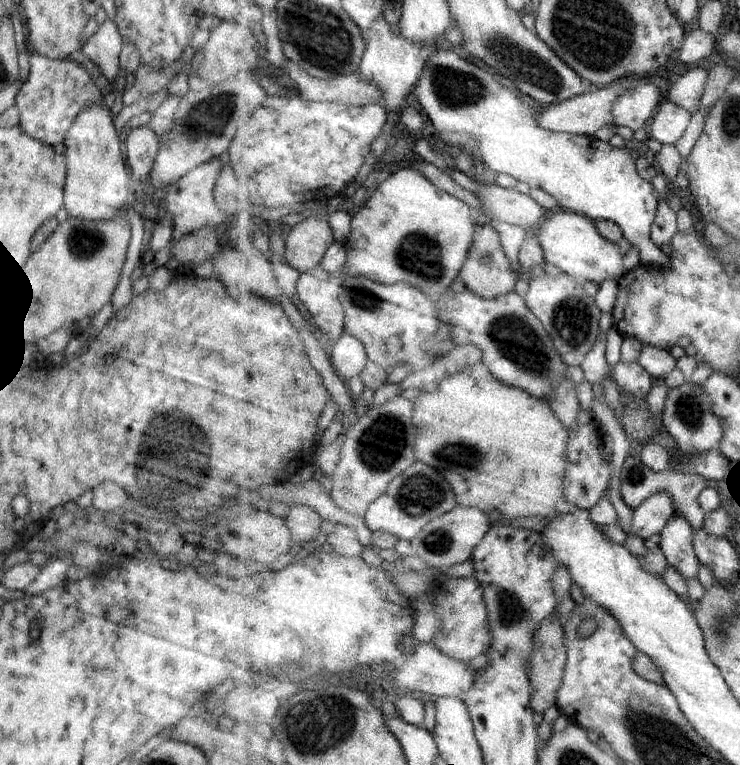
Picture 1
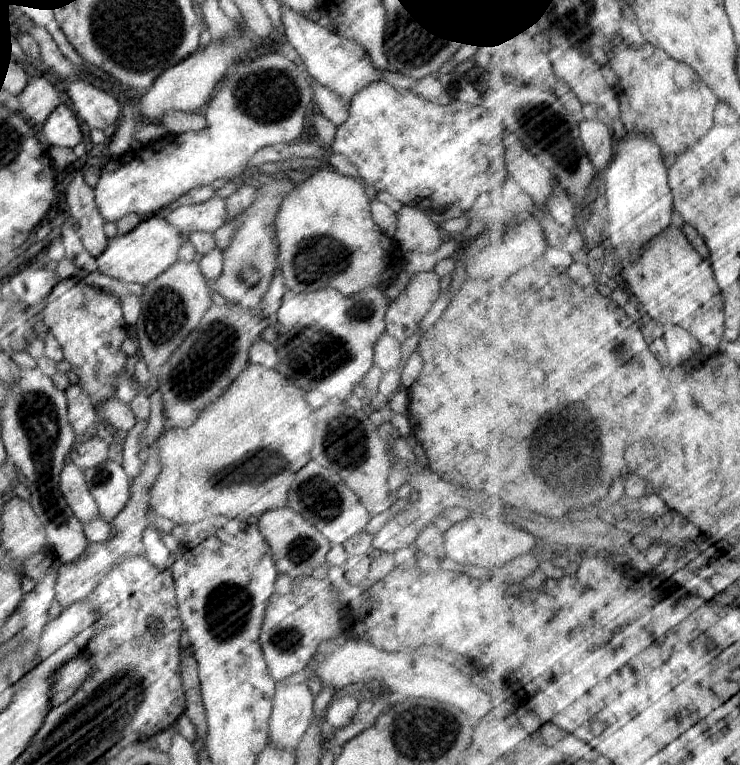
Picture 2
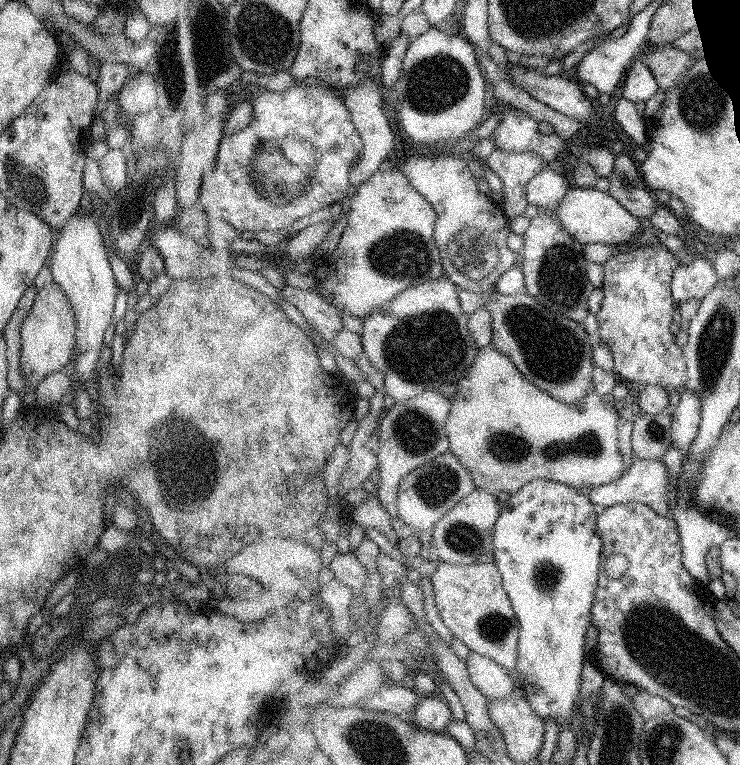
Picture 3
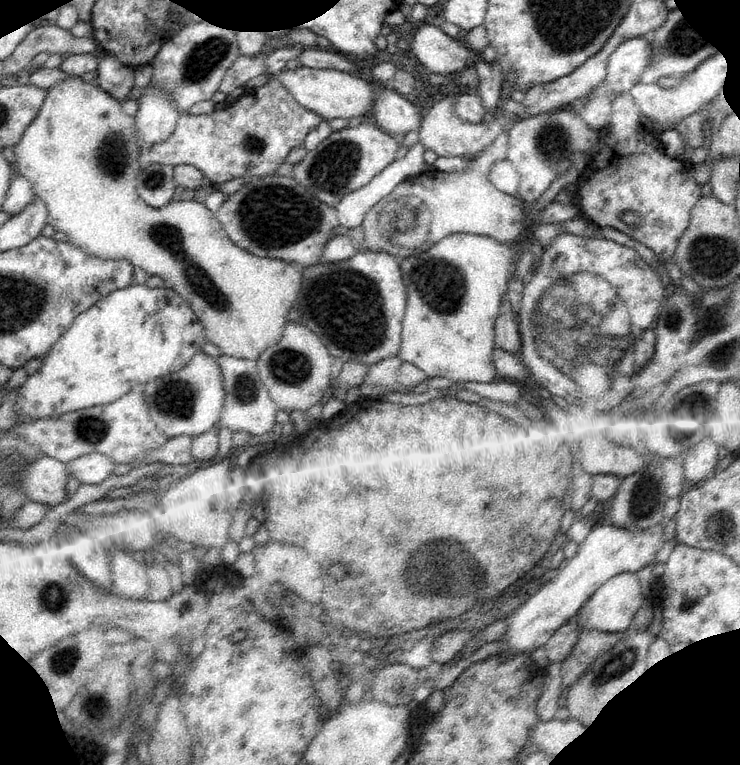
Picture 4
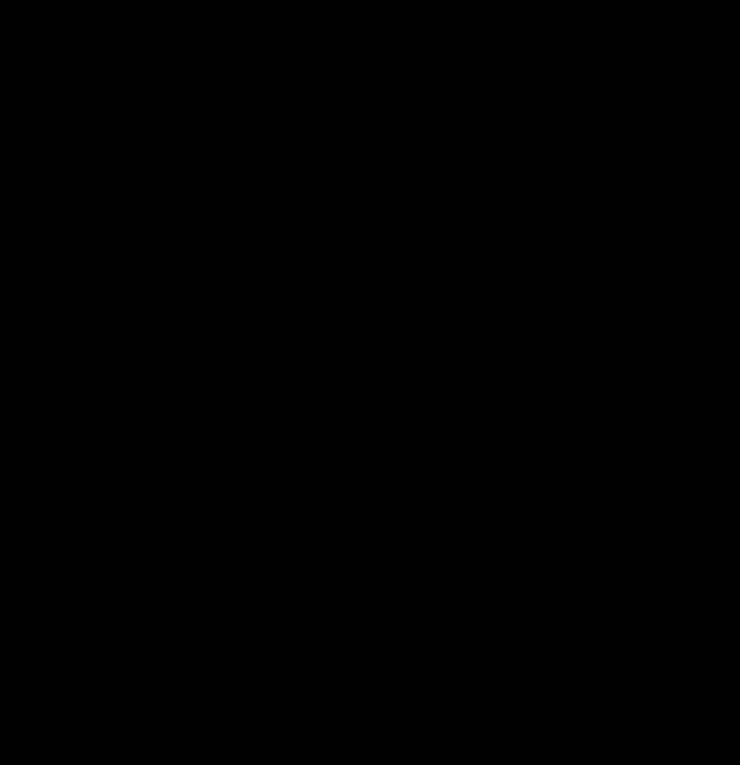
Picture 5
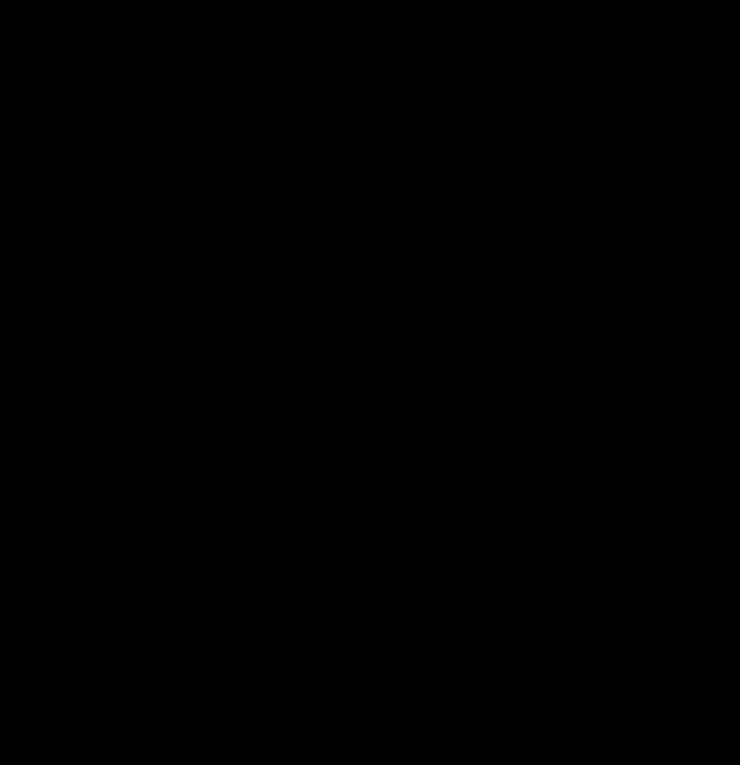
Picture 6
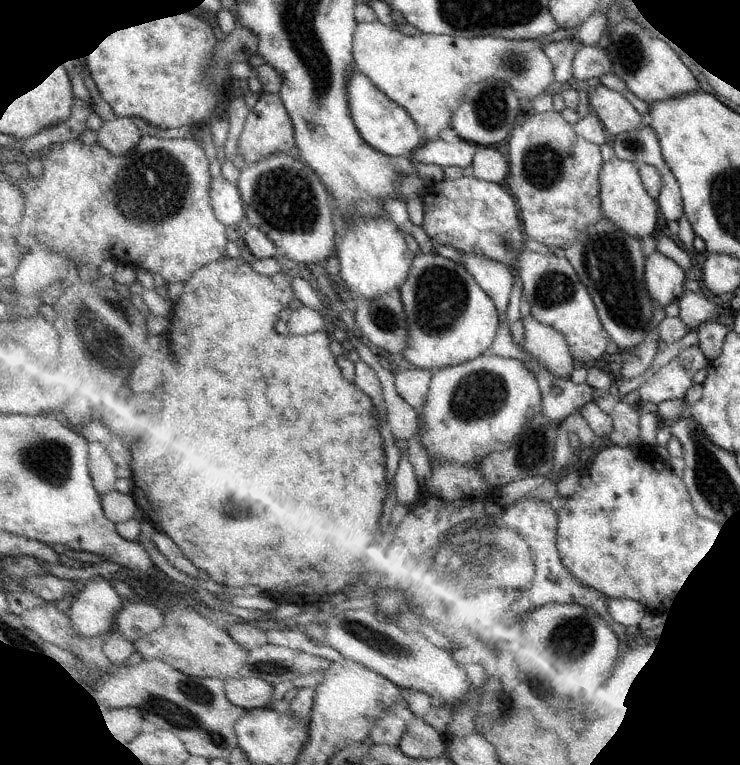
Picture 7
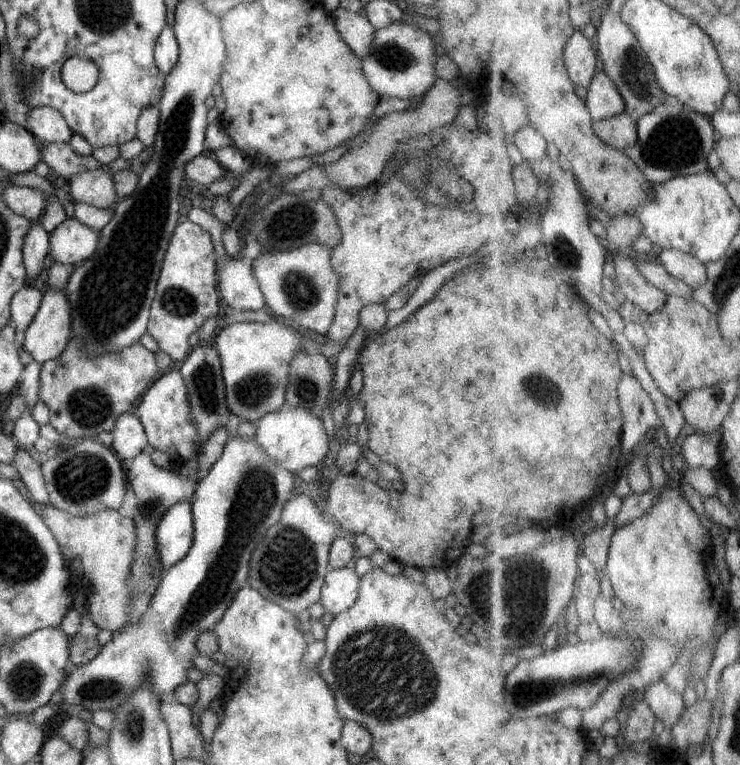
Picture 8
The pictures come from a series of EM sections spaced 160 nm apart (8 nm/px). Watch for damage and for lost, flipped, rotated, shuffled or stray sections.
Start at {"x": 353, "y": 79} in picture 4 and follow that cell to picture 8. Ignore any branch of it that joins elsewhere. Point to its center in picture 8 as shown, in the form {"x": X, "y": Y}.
{"x": 50, "y": 330}

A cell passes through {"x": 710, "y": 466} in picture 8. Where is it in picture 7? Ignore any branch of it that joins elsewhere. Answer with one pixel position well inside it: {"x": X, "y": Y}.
{"x": 96, "y": 601}

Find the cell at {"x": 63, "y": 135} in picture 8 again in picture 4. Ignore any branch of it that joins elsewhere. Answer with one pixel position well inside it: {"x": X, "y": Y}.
{"x": 465, "y": 8}

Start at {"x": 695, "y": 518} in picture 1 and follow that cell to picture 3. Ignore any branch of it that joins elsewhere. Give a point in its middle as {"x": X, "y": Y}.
{"x": 652, "y": 437}

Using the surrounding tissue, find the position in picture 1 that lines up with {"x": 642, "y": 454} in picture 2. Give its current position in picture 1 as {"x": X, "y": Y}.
{"x": 97, "y": 454}

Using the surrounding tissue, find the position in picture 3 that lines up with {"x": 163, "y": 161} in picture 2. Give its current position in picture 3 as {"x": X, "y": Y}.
{"x": 537, "y": 130}

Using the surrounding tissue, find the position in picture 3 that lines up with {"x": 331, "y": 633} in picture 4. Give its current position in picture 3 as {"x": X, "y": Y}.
{"x": 196, "y": 571}

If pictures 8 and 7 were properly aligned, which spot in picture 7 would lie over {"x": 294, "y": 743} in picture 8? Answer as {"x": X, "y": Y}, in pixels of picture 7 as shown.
{"x": 151, "y": 79}

